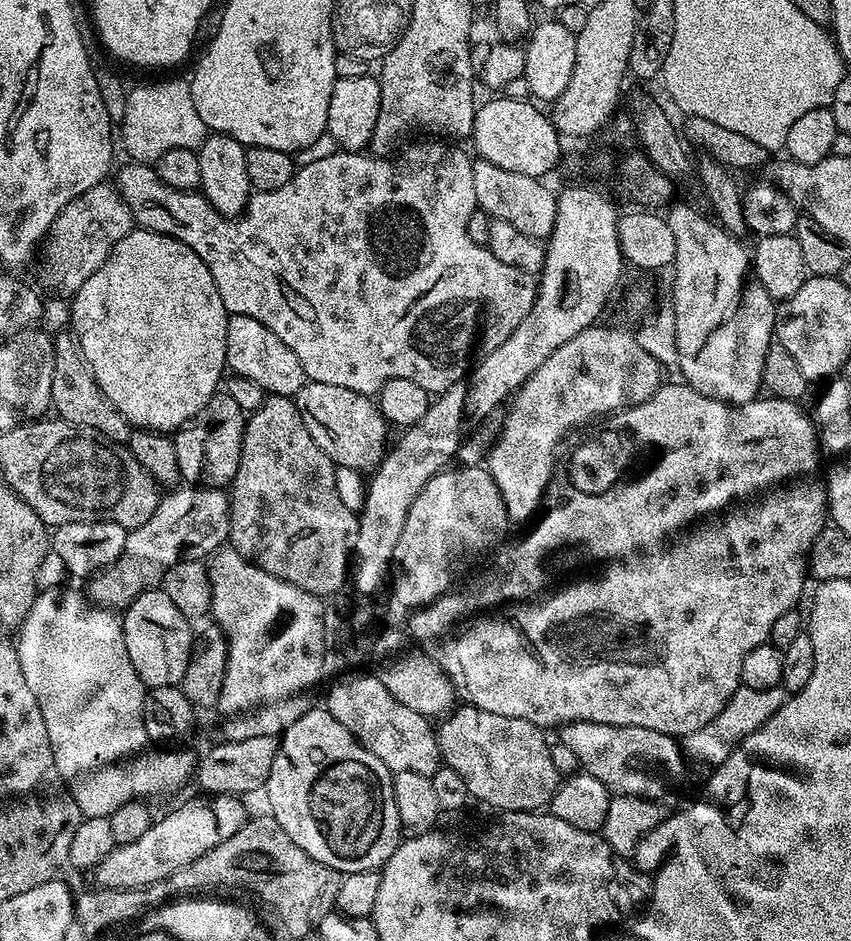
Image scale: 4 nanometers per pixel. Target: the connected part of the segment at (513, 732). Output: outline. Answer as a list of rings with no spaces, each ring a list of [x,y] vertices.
[[[460,706],[447,713],[435,725],[435,730],[443,767],[455,770],[463,778],[473,801],[481,800],[497,808],[500,814],[538,812],[551,805],[562,778],[558,770],[554,770],[554,762],[550,759],[552,744],[544,737],[547,736],[545,729],[534,726],[534,722],[526,722],[526,718],[506,718],[506,714],[490,714],[490,710]]]

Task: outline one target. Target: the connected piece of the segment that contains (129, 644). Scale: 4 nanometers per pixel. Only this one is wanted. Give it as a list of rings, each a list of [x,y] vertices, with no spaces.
[[[152,588],[148,592],[138,594],[138,598],[134,598],[134,602],[129,604],[122,612],[122,623],[124,626],[124,641],[126,642],[126,654],[130,654],[130,662],[134,665],[134,676],[139,683],[143,684],[145,689],[151,690],[158,686],[177,687],[182,678],[182,674],[186,674],[186,662],[190,662],[190,654],[192,653],[192,645],[194,643],[194,631],[190,625],[189,617],[182,614],[182,610],[178,610],[178,606],[174,606],[174,602],[170,602],[170,598],[166,598],[166,594],[160,588]]]

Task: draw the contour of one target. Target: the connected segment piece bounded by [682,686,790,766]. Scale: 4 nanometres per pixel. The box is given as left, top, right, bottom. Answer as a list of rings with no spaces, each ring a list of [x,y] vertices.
[[[743,686],[740,687],[732,695],[730,702],[726,702],[726,706],[722,710],[722,714],[718,714],[718,718],[706,722],[706,726],[702,726],[702,730],[694,730],[694,734],[683,737],[682,751],[685,757],[689,761],[697,760],[698,763],[709,764],[709,766],[724,764],[726,758],[730,758],[733,750],[747,736],[754,734],[766,722],[770,722],[770,718],[774,718],[774,714],[778,714],[778,710],[782,710],[789,695],[790,693],[782,686],[770,690],[750,690]]]

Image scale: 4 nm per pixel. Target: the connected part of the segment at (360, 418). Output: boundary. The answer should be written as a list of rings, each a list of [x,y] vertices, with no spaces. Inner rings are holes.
[[[308,380],[297,390],[294,399],[306,430],[310,430],[310,438],[318,442],[337,468],[353,468],[364,474],[384,459],[390,425],[372,396],[346,390],[346,386],[326,386],[326,382]]]

